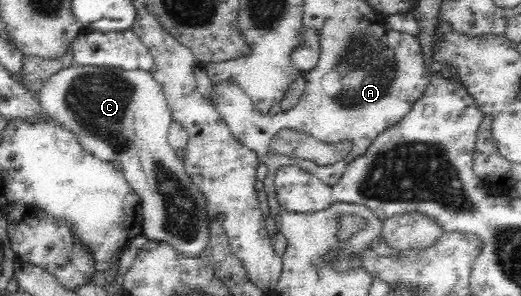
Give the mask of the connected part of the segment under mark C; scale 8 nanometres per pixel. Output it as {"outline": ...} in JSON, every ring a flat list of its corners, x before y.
{"outline":[[74,64,70,67,58,70,54,75,51,75,42,86,42,89,39,89,38,93,36,93,36,98,41,105,41,110,48,114,50,118,56,120,58,124,69,129,71,132,74,132,74,134,78,136,78,140,81,141,82,147,88,153,91,153,94,157,101,159,103,162,118,161,118,163,120,163,120,167,122,167,122,175,126,178,131,189,138,195,143,217,143,231,148,240,168,243,171,246,174,246,174,249,183,253,186,258,201,258,200,253,206,249,210,238,210,217,206,214,207,200,197,189,195,189,194,185,192,185,188,174,185,173,184,164,178,159,175,149,167,140,167,133,171,122,171,113,168,109,166,96,164,95,162,86,152,77,150,72,141,69,127,70,114,66,96,67,78,66]]}

